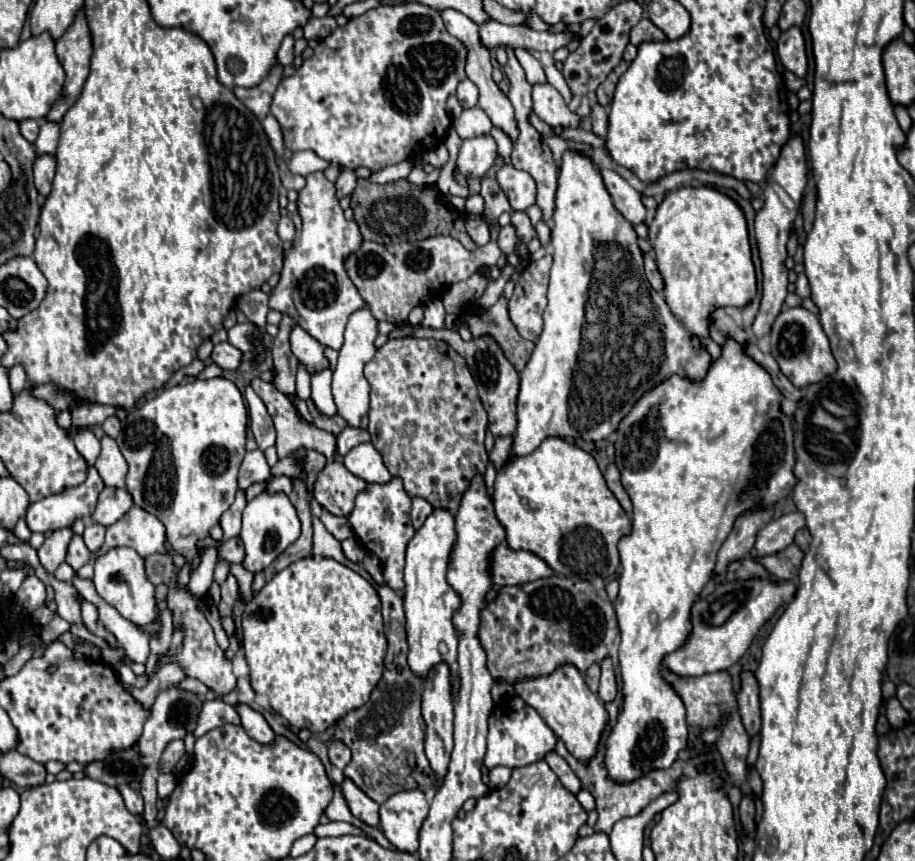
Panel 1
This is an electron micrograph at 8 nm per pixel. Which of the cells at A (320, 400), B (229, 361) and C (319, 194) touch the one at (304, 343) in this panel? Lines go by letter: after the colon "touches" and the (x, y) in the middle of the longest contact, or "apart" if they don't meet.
A: touches (319, 370)
B: apart
C: touches (311, 335)

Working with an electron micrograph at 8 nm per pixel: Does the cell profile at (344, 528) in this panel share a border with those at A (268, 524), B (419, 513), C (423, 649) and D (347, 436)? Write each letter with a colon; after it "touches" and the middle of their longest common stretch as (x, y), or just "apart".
A: apart
B: apart
C: apart
D: apart

